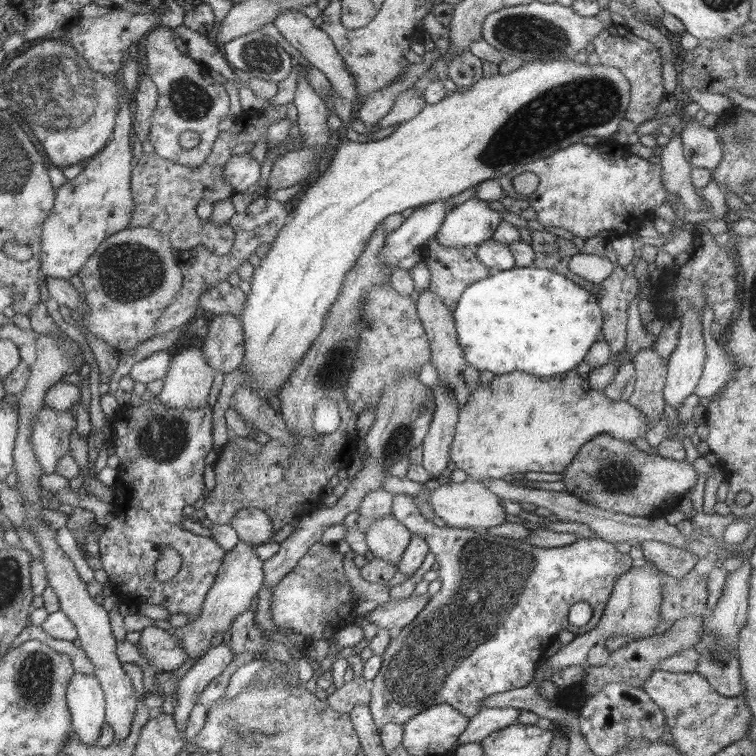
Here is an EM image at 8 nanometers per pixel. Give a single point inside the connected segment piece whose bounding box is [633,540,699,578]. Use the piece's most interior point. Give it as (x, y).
(677, 562)

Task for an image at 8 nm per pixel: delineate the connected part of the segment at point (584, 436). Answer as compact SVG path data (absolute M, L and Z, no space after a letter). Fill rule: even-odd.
M577 370L560 376L540 378L531 374L514 371L496 374L492 382L483 384L470 394L468 402L459 409L459 423L455 426L455 437L450 449L450 458L457 468L470 478L504 478L506 474L526 472L566 471L572 464L580 447L598 434L608 434L617 439L630 441L646 438L647 420L628 401L612 401L598 390L590 390L588 382Z

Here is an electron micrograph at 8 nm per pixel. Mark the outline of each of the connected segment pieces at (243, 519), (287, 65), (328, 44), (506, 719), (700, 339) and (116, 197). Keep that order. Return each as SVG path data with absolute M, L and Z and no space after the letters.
M243 508L232 518L229 524L234 528L238 537L254 546L272 542L271 538L276 535L272 520L263 511L258 508Z
M260 29L239 36L224 45L224 57L251 77L280 82L292 72L291 56Z
M282 10L281 13L276 15L273 23L288 43L300 52L302 58L305 58L312 66L319 68L328 77L333 90L338 95L346 98L349 102L354 103L358 100L355 77L352 76L350 69L346 67L346 61L340 57L339 51L334 47L333 41L328 37L328 34L315 26L312 19L304 15L301 11Z
M510 706L506 708L482 708L482 710L478 711L475 715L472 715L469 718L468 726L464 732L462 732L462 735L459 736L458 743L456 743L456 748L458 747L458 744L462 745L470 742L480 743L482 740L484 740L484 738L491 736L494 732L503 730L504 728L507 728L507 726L516 723L520 711L520 708Z
M688 310L681 320L681 328L677 340L676 348L667 360L667 376L666 385L664 386L663 398L666 404L673 406L677 410L679 406L694 394L694 388L697 388L702 368L704 368L704 360L706 358L707 346L704 346L704 336L702 336L702 322L700 322L700 314L696 310Z
M120 92L120 104L118 125L114 130L114 137L107 146L95 155L94 158L84 162L82 172L75 179L66 181L62 186L57 186L54 210L48 215L43 224L42 243L42 276L54 276L54 278L70 279L84 267L88 258L94 255L98 245L105 242L109 236L116 232L127 229L133 220L135 202L131 189L132 166L132 123L133 106L132 99L126 97L126 93Z

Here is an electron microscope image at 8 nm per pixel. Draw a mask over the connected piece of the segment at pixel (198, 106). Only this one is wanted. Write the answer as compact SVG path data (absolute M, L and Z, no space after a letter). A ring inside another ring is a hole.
M159 24L146 35L144 42L147 74L158 89L149 139L158 156L178 164L188 164L190 168L198 168L207 162L208 155L215 146L216 136L220 132L218 126L230 114L230 100L224 90L225 86L220 86L210 76L210 70L206 66L181 52L174 36L174 28ZM185 130L200 134L200 143L196 148L180 147L178 137Z

